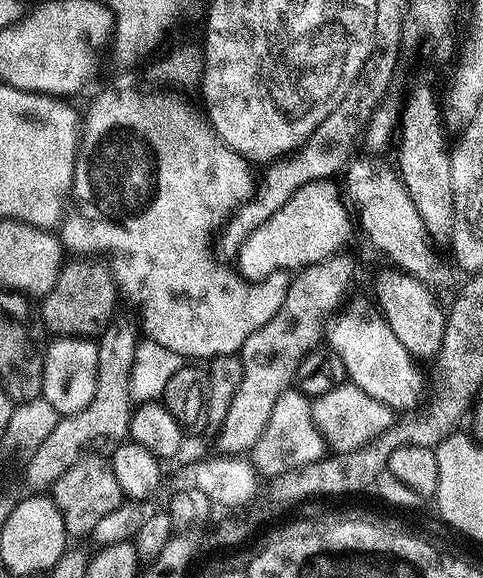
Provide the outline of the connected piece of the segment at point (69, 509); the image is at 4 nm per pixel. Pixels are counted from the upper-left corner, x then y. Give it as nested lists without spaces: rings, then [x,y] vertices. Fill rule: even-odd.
[[[89,454],[74,462],[74,466],[70,466],[70,470],[66,470],[66,474],[62,474],[62,478],[58,478],[52,485],[50,495],[62,510],[66,530],[72,538],[91,537],[94,526],[98,526],[98,521],[106,518],[106,514],[118,510],[118,506],[126,499],[122,486],[118,486],[112,461],[104,454]]]

